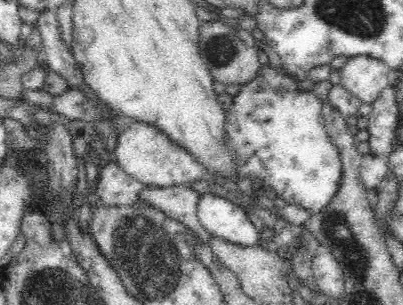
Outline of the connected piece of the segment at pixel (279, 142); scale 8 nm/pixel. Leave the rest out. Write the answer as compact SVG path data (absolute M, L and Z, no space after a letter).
M261 66L255 79L250 83L243 84L241 91L233 97L233 105L231 105L229 111L227 111L227 129L225 129L225 134L227 134L229 142L231 142L231 146L235 148L234 154L238 157L236 159L236 165L238 165L238 177L249 177L249 175L253 175L254 178L261 177L265 187L267 186L270 189L275 189L278 198L285 200L287 204L299 206L299 208L307 210L310 214L315 215L321 213L321 211L333 201L333 197L337 195L336 193L339 189L342 176L342 161L337 147L332 143L332 140L326 133L322 123L321 115L323 102L317 99L315 93L312 93L312 91L307 91L307 93L305 93L305 91L299 91L299 89L297 89L297 82L297 79L290 77L283 69L275 71L273 67Z

